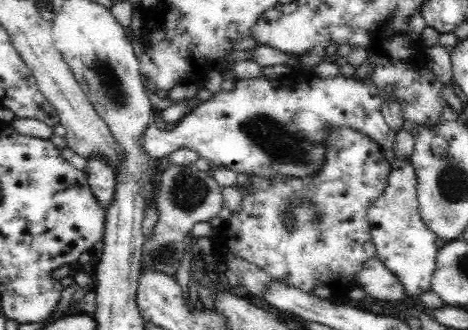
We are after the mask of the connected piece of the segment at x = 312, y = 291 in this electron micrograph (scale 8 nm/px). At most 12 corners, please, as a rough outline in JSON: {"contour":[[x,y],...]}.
{"contour":[[333,128],[311,176],[240,175],[220,262],[347,301],[391,165]]}

